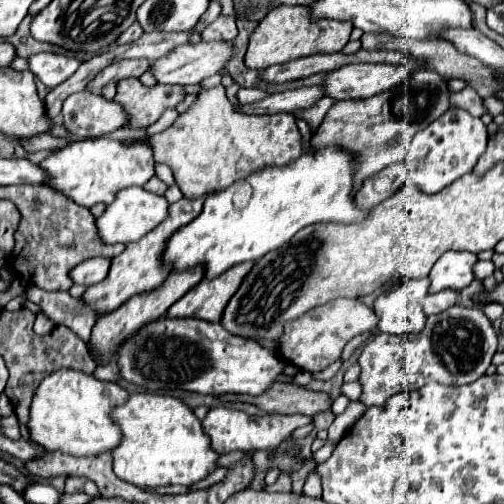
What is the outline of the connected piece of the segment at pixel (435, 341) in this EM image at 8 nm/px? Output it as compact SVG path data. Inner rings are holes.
M452 305L450 309L428 317L420 333L378 333L366 343L358 359L358 383L362 385L360 401L366 407L382 407L390 395L416 391L430 381L442 385L468 385L486 373L494 353L496 331L488 317L480 309Z

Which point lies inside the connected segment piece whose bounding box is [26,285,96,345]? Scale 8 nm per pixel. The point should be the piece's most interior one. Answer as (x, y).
(57, 305)

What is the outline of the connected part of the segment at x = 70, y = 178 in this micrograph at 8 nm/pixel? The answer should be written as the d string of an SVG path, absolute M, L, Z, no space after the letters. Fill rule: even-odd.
M108 137L98 139L82 139L74 141L72 145L50 153L42 163L40 169L46 173L46 185L54 191L60 191L70 201L92 207L96 203L112 203L116 191L130 187L130 185L144 185L148 179L154 177L154 157L148 145L122 145Z

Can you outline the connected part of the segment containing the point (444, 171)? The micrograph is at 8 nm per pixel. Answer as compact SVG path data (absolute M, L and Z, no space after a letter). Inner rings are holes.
M452 107L440 119L430 123L424 131L414 135L404 159L408 167L408 177L412 185L420 187L426 195L436 195L440 193L440 189L448 187L450 183L474 169L478 157L486 149L486 143L486 125L480 119L472 117L468 111Z

